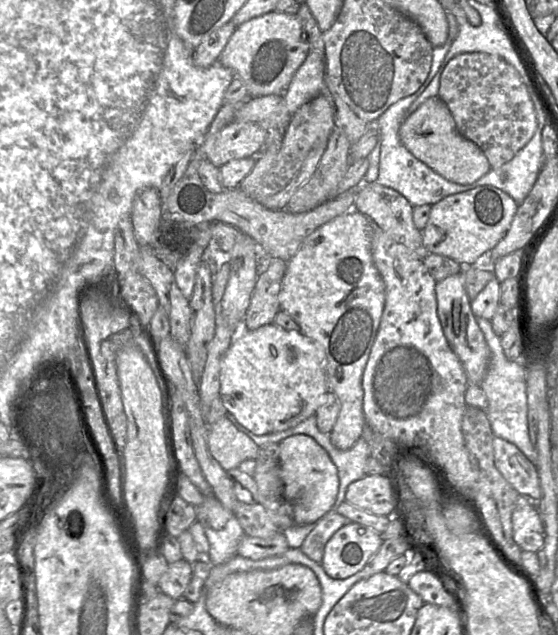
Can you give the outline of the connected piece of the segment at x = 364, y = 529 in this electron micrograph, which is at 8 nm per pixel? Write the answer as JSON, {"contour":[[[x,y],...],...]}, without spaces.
{"contour":[[[349,522],[327,542],[321,566],[332,579],[344,580],[360,572],[382,542],[381,535],[370,527]]]}

